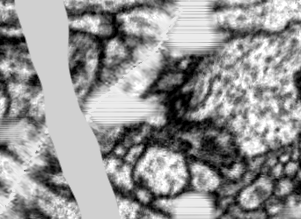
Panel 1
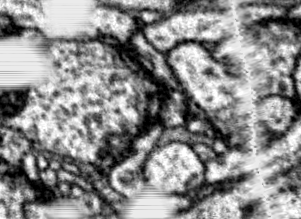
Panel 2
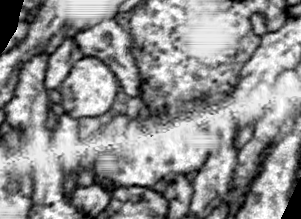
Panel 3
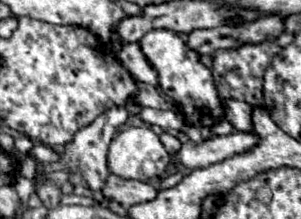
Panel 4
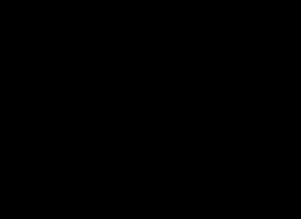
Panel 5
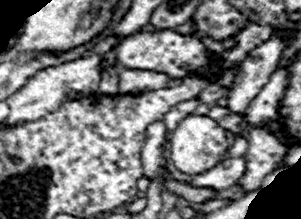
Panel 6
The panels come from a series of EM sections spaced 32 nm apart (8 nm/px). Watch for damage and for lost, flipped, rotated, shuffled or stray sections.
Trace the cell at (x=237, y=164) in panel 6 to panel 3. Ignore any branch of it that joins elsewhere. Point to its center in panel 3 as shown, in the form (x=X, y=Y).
(x=59, y=62)

